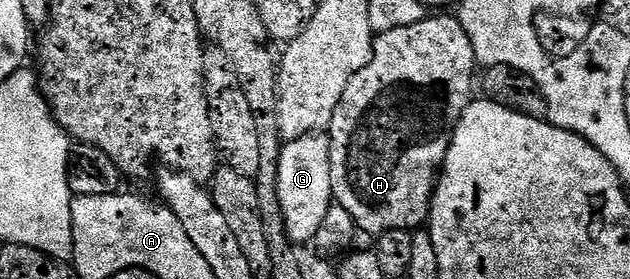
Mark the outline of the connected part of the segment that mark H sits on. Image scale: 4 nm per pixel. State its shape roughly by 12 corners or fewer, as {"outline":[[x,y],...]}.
{"outline":[[456,16],[383,32],[327,127],[358,231],[416,231],[475,48]]}

